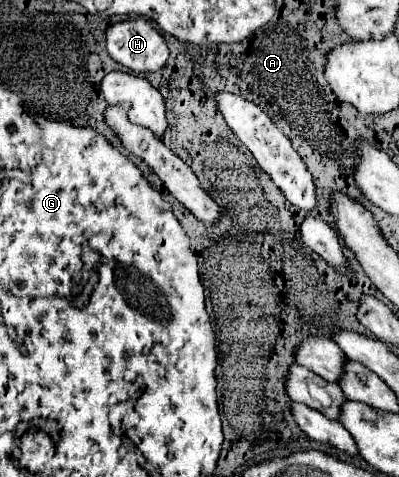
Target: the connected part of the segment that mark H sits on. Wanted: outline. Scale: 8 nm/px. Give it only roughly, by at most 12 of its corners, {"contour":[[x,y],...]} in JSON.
{"contour":[[148,19],[108,27],[106,49],[134,73],[158,71],[168,45]]}

